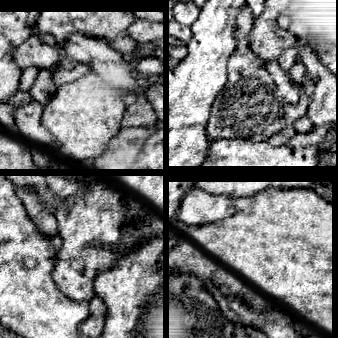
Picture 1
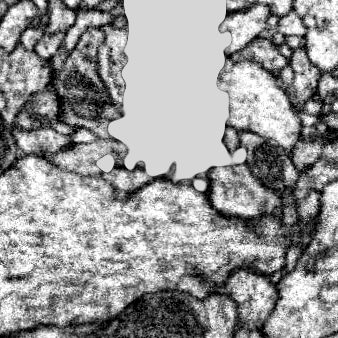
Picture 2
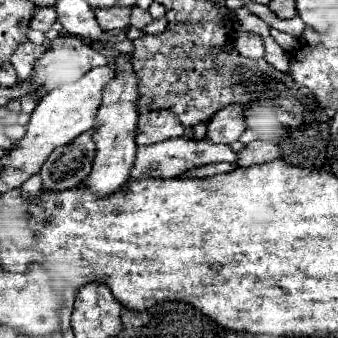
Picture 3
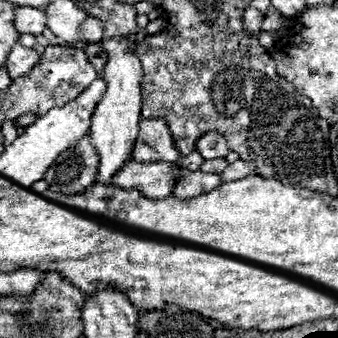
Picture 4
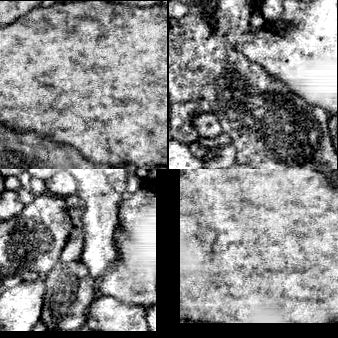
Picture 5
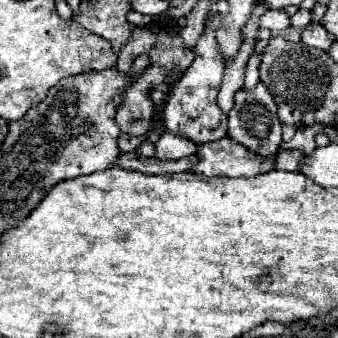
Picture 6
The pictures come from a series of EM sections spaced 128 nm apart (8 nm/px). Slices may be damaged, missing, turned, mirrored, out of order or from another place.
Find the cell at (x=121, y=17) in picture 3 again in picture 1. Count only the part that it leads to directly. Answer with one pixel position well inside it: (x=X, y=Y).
(x=144, y=31)

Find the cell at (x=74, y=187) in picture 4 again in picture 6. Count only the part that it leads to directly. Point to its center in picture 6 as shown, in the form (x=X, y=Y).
(x=253, y=122)

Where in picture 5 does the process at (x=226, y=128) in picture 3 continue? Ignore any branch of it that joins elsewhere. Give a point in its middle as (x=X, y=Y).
(x=209, y=126)

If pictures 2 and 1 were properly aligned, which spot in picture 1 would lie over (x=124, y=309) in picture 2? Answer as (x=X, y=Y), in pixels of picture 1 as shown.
(x=215, y=309)

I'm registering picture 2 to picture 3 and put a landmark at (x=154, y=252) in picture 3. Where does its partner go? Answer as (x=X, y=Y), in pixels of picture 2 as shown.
(x=183, y=252)

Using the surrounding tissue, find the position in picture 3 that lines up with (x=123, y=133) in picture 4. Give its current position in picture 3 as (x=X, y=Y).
(x=126, y=121)

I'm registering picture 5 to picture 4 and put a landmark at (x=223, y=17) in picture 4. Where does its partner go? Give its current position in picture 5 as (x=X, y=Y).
(x=223, y=14)

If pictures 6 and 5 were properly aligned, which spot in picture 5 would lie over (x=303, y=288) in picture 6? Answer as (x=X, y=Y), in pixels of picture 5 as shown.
(x=31, y=119)

